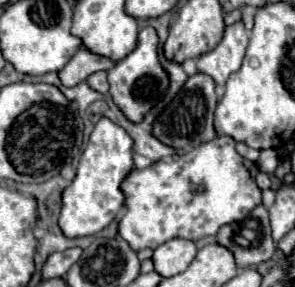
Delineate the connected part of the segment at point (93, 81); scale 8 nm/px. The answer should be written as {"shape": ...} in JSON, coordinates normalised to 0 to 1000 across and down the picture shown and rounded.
{"shape":[[[353,244],[298,265],[292,286],[298,286],[298,300],[305,300],[312,314],[325,314],[325,321],[346,321],[346,328],[366,321],[366,286],[359,286],[359,251],[353,251]]]}

